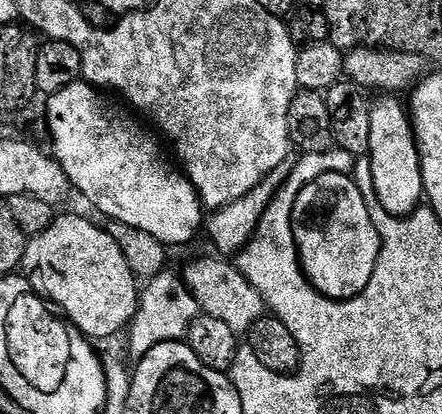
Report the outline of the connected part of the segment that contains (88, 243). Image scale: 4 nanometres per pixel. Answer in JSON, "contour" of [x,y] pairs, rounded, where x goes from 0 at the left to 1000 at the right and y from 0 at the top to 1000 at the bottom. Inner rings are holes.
{"contour":[[[127,519],[100,560],[72,568],[52,616],[48,647],[66,669],[70,693],[104,717],[176,800],[208,824],[217,826],[281,800],[314,746],[319,696],[317,688],[305,688],[310,669],[296,655],[283,614],[260,597],[240,548],[222,551],[210,534],[195,531],[188,522]]]}

